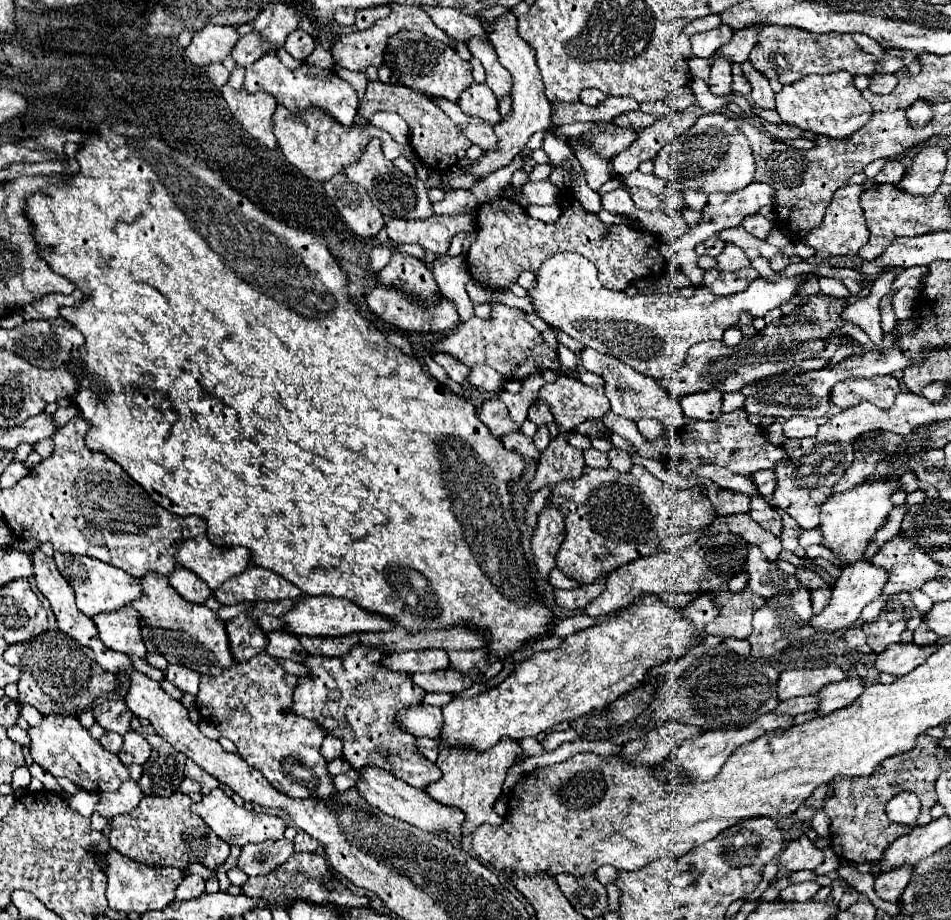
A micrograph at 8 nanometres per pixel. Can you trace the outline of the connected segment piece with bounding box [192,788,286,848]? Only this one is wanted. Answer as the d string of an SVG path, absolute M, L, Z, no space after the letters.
M220 788L206 794L202 798L202 802L192 806L192 810L204 818L204 822L216 832L216 836L220 836L224 842L238 846L238 848L252 844L252 842L282 838L282 834L286 830L286 820L282 816L272 816L272 814L266 814L264 810L254 810L254 808L246 810L244 806L236 806L234 800L230 796L226 796Z

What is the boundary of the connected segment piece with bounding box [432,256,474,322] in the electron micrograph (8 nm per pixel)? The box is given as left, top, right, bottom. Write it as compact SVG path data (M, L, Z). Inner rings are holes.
M438 256L434 262L432 262L432 274L438 282L438 288L440 292L454 300L454 306L456 306L456 312L460 316L462 322L470 320L474 316L474 304L472 300L468 298L466 294L466 282L470 280L470 272L466 268L466 260L464 256Z

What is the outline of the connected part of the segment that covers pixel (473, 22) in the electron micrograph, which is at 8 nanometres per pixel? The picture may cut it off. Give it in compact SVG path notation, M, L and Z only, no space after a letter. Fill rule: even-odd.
M424 8L434 24L444 30L446 34L458 38L458 40L470 40L472 36L484 36L484 30L480 28L480 22L472 16L466 16L458 12L456 8Z

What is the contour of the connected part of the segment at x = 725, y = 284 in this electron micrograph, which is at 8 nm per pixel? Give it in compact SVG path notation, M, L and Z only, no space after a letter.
M742 268L738 272L706 270L704 286L710 288L710 292L716 296L728 296L728 294L734 294L734 288L744 288L752 276L758 276L758 272L754 268Z

